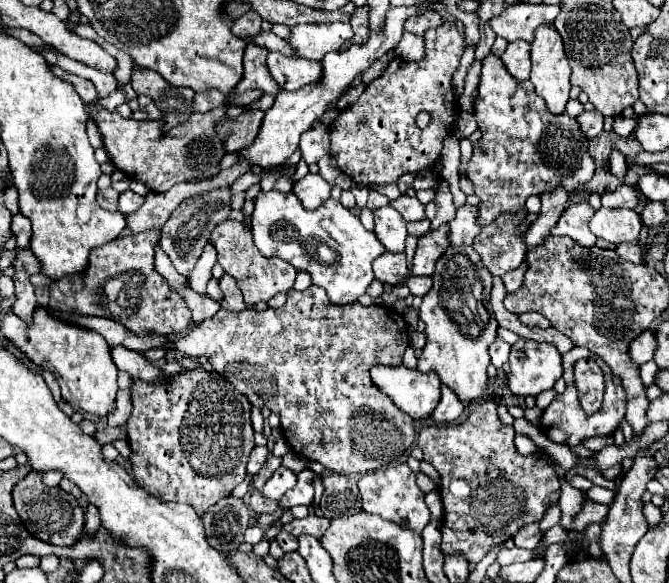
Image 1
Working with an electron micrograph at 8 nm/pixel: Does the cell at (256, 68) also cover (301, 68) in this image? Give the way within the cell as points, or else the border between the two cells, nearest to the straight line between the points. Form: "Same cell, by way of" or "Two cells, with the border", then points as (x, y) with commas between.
Two cells, with the border (269, 50), (267, 56), (268, 69), (270, 70), (271, 76), (274, 78), (274, 81), (278, 83), (279, 88), (281, 90)

